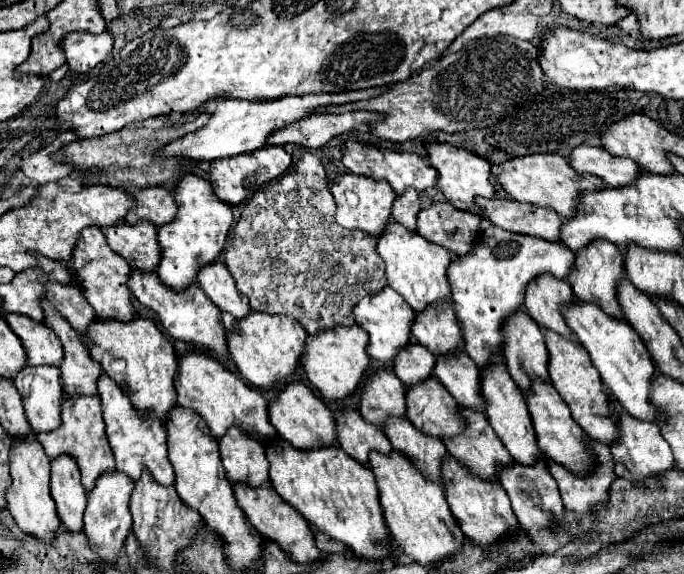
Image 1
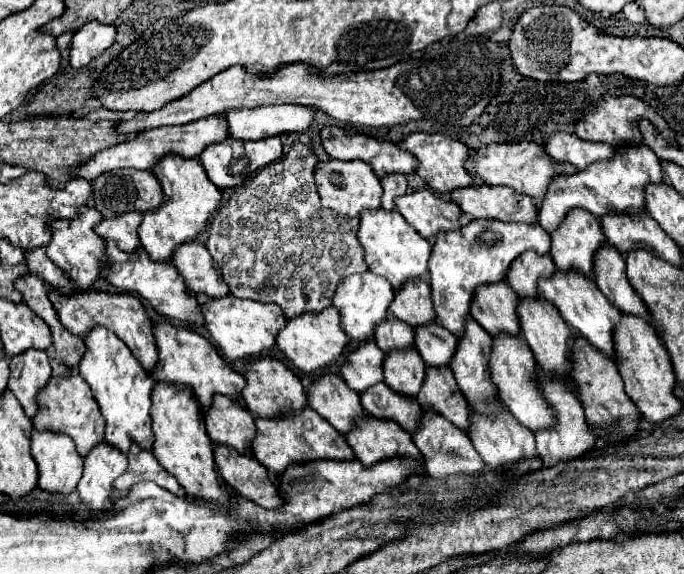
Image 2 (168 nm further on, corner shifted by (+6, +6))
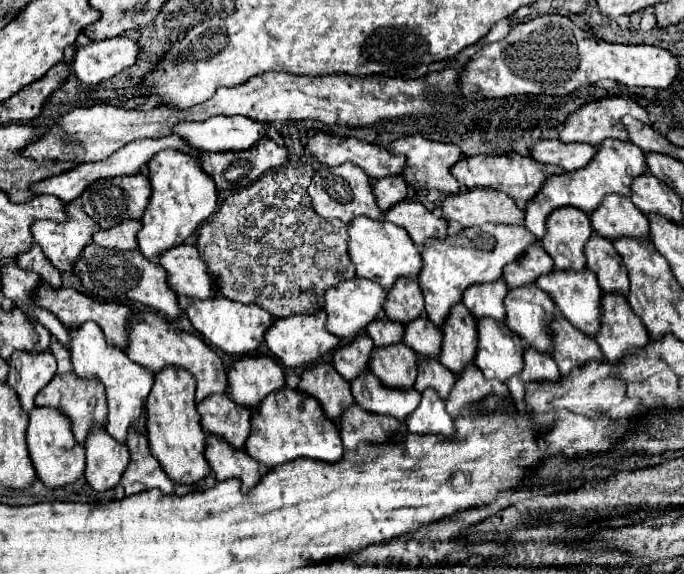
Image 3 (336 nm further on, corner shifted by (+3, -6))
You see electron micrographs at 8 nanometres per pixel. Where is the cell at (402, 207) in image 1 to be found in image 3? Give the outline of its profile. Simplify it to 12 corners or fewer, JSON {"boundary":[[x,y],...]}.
{"boundary":[[402,176],[378,180],[374,196],[386,214],[406,198]]}

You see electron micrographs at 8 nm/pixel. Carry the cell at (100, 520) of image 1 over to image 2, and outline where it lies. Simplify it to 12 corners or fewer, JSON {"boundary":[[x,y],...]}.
{"boundary":[[97,444],[83,458],[77,484],[81,500],[95,510],[111,506],[117,476],[127,458],[111,444]]}

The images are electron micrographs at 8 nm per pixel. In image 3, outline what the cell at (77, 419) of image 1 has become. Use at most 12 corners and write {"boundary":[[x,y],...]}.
{"boundary":[[56,374],[36,406],[56,408],[84,446],[108,420],[102,384]]}

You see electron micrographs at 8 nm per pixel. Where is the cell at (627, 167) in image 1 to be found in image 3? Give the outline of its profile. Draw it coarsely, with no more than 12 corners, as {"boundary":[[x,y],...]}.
{"boundary":[[540,140],[534,160],[574,172],[588,166],[596,148]]}

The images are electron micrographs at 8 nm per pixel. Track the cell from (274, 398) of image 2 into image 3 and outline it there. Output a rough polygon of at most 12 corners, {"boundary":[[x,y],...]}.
{"boundary":[[268,356],[238,358],[228,370],[232,400],[258,408],[286,386]]}

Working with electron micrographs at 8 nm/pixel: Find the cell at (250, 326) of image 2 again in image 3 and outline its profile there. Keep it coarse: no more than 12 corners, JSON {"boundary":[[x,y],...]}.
{"boundary":[[226,298],[186,314],[230,358],[254,354],[274,316]]}

